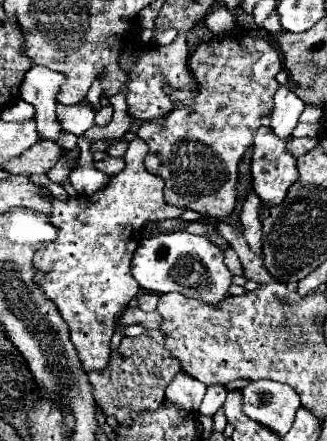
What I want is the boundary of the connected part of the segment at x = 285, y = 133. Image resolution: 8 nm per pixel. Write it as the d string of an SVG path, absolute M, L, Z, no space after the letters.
M281 86L275 94L275 106L271 112L271 130L281 138L289 140L305 104L291 92L291 88Z

